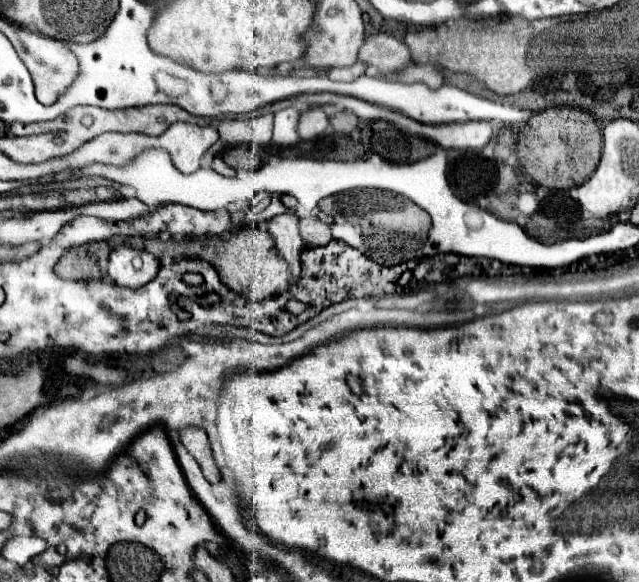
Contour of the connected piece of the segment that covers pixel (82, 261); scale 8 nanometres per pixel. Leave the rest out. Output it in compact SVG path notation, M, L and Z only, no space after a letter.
M76 248L64 252L64 256L54 266L54 272L64 280L92 280L92 282L102 280L102 272L96 260L86 252L80 254Z

